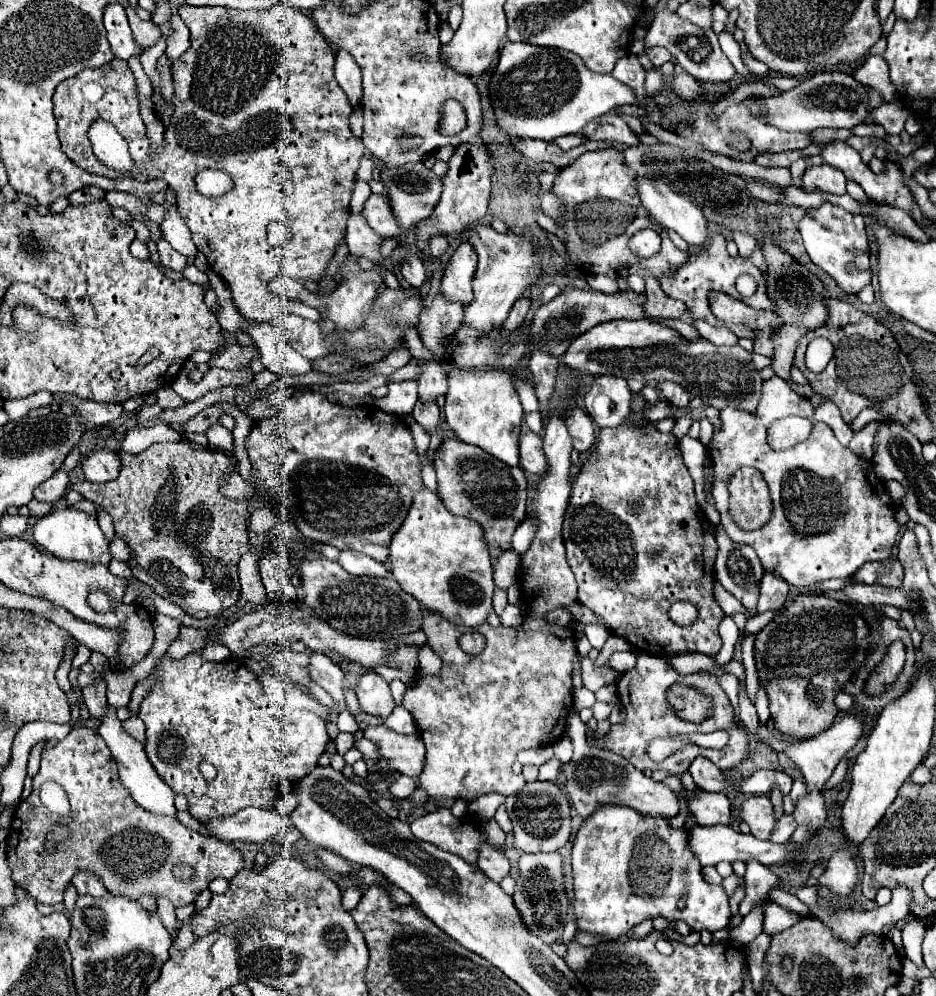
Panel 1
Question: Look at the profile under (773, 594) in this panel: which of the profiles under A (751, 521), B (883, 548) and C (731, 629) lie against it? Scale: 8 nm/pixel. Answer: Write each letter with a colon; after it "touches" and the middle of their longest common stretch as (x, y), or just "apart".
A: apart
B: touches (779, 577)
C: apart

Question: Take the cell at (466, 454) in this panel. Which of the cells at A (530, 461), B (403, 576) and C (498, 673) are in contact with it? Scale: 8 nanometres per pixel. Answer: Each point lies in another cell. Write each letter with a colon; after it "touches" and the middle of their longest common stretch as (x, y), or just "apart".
A: touches (524, 471)
B: touches (465, 516)
C: touches (528, 499)

